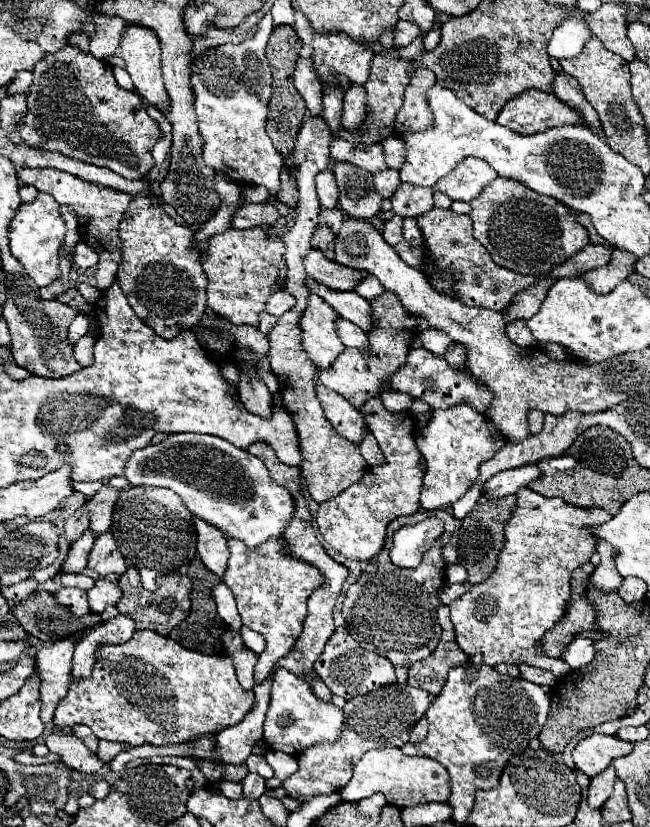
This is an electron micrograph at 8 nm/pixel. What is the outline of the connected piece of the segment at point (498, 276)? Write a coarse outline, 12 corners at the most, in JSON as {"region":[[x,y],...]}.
{"region":[[466,214],[416,220],[428,280],[468,306],[502,312],[540,276],[494,264]]}

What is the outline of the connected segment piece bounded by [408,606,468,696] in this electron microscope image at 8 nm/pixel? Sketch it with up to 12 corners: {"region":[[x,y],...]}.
{"region":[[448,606],[436,650],[408,672],[408,684],[440,694],[450,668],[468,662],[456,644]]}

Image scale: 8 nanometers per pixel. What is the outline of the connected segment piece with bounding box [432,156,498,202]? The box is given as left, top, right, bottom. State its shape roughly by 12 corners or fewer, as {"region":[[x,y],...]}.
{"region":[[464,158],[432,186],[470,202],[498,174],[480,158]]}

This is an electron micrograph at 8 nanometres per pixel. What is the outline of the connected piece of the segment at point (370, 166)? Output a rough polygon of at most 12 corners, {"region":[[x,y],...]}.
{"region":[[338,138],[330,144],[334,162],[344,160],[370,174],[388,170],[380,144]]}

